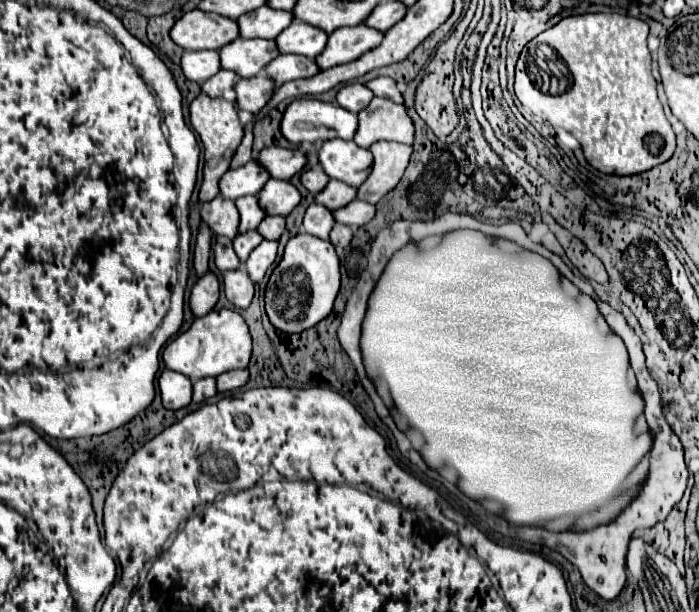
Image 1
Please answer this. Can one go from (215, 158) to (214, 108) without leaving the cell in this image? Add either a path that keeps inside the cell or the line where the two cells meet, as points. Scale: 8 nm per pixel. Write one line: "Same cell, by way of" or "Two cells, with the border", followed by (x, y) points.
Same cell, by way of (209, 127)

